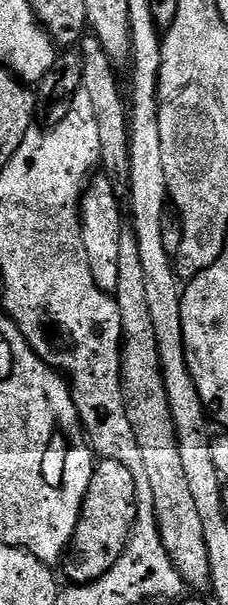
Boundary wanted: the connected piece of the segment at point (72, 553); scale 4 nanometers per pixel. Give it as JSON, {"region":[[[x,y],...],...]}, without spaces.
{"region":[[[100,459],[94,465],[91,484],[83,500],[81,519],[63,559],[68,581],[75,586],[86,586],[88,582],[99,580],[111,572],[127,548],[136,519],[137,496],[131,468],[127,464],[119,464],[119,460]]]}

